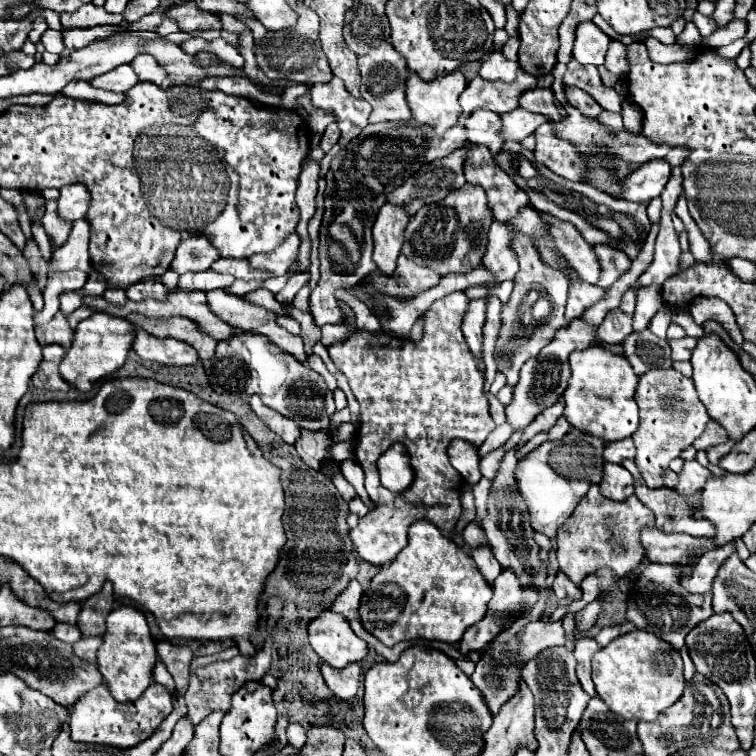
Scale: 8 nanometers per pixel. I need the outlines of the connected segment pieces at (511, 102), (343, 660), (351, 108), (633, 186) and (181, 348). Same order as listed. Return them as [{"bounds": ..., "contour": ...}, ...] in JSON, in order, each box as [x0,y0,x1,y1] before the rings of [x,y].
[{"bounds":[460,69,538,121],"contour":[[[518,69],[516,79],[512,83],[506,81],[486,81],[480,75],[474,77],[468,87],[462,93],[462,117],[460,121],[466,121],[466,117],[474,109],[490,109],[494,113],[508,113],[518,107],[518,95],[522,95],[528,89],[534,89],[538,83],[538,77],[528,75],[526,71]]]},{"bounds":[308,611,368,669],"contour":[[[334,611],[320,613],[308,627],[310,645],[320,659],[336,669],[342,669],[354,661],[362,661],[368,653],[366,641],[362,641],[344,619]]]},{"bounds":[312,77,372,127],"contour":[[[334,77],[330,83],[312,85],[312,101],[324,111],[336,113],[338,119],[348,119],[358,127],[368,125],[368,117],[372,113],[372,105],[364,99],[352,97],[342,79]]]},{"bounds":[622,159,672,203],"contour":[[[666,159],[650,161],[638,167],[622,181],[622,199],[648,203],[654,197],[660,197],[672,173],[672,165]]]},{"bounds":[132,329,198,365],"contour":[[[136,329],[136,339],[132,349],[148,361],[158,361],[162,365],[192,365],[198,361],[198,353],[194,347],[188,347],[176,339],[158,339],[144,329]]]}]

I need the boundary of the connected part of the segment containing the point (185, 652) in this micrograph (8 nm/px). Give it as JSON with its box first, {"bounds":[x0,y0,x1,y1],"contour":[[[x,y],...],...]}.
{"bounds":[156,641,194,695],"contour":[[[158,641],[156,645],[160,661],[166,665],[168,673],[176,681],[176,691],[182,695],[188,687],[188,673],[190,673],[190,661],[194,659],[194,653],[188,645],[174,645],[170,641]]]}

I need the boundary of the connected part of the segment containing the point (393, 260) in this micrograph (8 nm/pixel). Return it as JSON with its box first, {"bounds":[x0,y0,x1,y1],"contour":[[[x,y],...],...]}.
{"bounds":[372,203,408,276],"contour":[[[386,203],[374,223],[374,253],[372,259],[382,275],[391,276],[396,269],[398,255],[404,243],[404,229],[408,225],[408,213],[404,207]]]}

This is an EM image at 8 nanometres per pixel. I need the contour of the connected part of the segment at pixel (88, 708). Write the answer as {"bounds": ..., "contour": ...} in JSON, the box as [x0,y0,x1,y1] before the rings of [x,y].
{"bounds":[70,683,172,747],"contour":[[[102,683],[92,691],[84,693],[70,711],[70,729],[72,739],[80,743],[100,743],[108,747],[136,747],[144,739],[156,731],[156,727],[170,715],[172,711],[172,697],[170,691],[158,683],[152,683],[140,699],[132,703],[118,703],[108,693],[108,687]]]}

